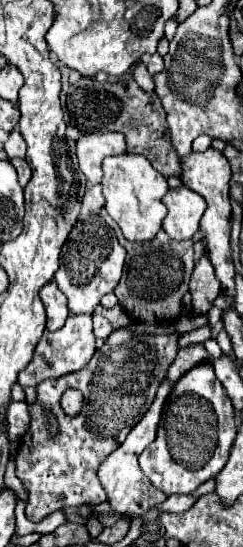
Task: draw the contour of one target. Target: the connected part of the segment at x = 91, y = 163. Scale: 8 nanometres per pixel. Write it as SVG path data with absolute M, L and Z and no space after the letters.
M119 132L111 134L85 134L77 140L77 158L79 170L85 174L89 184L101 184L101 160L105 156L123 154L125 152L125 138Z

